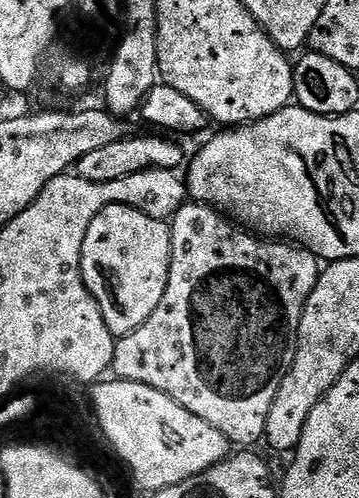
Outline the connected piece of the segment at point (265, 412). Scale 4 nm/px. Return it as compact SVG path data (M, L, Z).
M195 200L185 201L180 211L170 220L172 228L172 263L170 264L170 276L166 284L166 292L162 296L162 304L154 308L154 316L142 324L134 332L130 332L125 338L116 343L112 370L117 379L125 382L137 382L146 384L166 396L170 396L186 412L194 412L198 420L206 420L210 428L218 428L222 436L228 438L229 443L238 445L240 448L252 448L257 441L263 439L266 432L266 416L270 416L270 408L274 404L274 396L278 396L278 388L282 388L282 380L286 380L286 372L294 364L296 345L298 344L298 324L302 320L302 312L310 292L320 279L322 269L321 259L305 250L303 246L295 245L287 240L265 240L247 229L241 228L235 221L229 220L219 210L213 210L205 206L203 202Z

